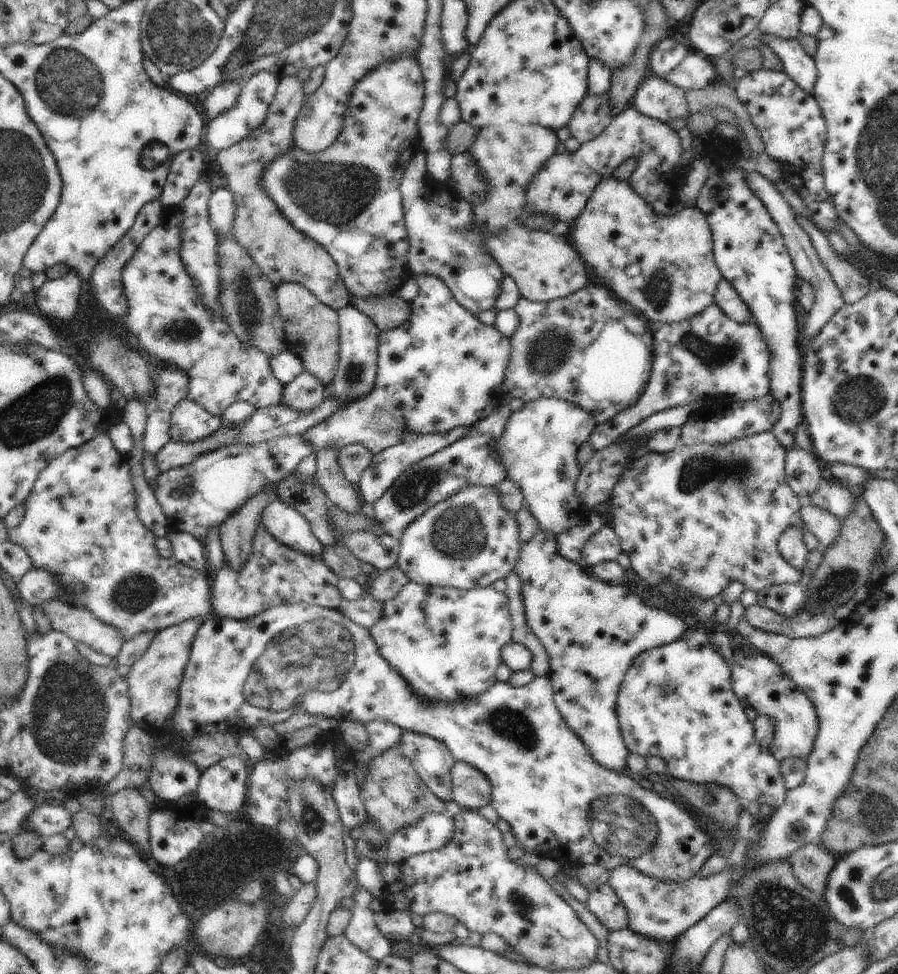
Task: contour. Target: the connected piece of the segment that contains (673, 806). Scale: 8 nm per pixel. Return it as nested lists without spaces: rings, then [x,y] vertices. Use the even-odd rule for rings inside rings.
[[[282,603],[243,621],[229,618],[221,619],[218,616],[213,619],[206,618],[206,620],[202,621],[201,627],[196,631],[190,654],[185,664],[183,679],[177,691],[179,692],[179,701],[175,709],[173,720],[171,721],[171,728],[165,731],[165,733],[160,734],[168,736],[167,748],[153,756],[153,771],[149,776],[148,782],[150,790],[152,790],[154,794],[157,794],[165,804],[174,805],[179,798],[196,791],[199,785],[199,778],[202,774],[194,764],[185,758],[184,752],[177,748],[177,744],[180,740],[184,742],[184,740],[193,738],[193,736],[202,736],[218,731],[229,731],[230,728],[234,728],[234,726],[248,728],[248,730],[250,730],[250,728],[255,729],[256,727],[274,726],[276,723],[283,723],[298,712],[323,714],[324,716],[336,718],[338,721],[350,719],[364,724],[368,724],[376,719],[388,719],[400,728],[430,735],[435,739],[441,740],[443,743],[446,743],[446,746],[450,749],[456,761],[471,764],[474,768],[482,772],[482,774],[485,774],[491,784],[491,805],[498,813],[499,818],[503,818],[510,824],[510,830],[516,839],[516,845],[524,848],[525,852],[530,852],[530,854],[536,853],[540,857],[552,858],[552,860],[557,860],[562,866],[570,866],[570,868],[578,864],[585,865],[586,862],[590,862],[591,865],[600,865],[609,871],[613,871],[617,866],[628,863],[649,877],[654,877],[659,881],[669,883],[690,880],[696,875],[696,872],[704,866],[704,862],[713,854],[714,842],[710,842],[706,833],[702,832],[700,828],[696,826],[694,815],[689,806],[684,807],[676,801],[661,798],[653,790],[651,791],[640,787],[634,779],[628,776],[628,773],[622,775],[609,768],[604,768],[601,764],[598,764],[598,761],[595,761],[592,756],[590,756],[590,753],[586,750],[586,745],[583,744],[583,740],[580,740],[580,738],[576,736],[576,733],[567,727],[562,715],[558,712],[556,703],[554,702],[553,686],[548,675],[535,677],[532,682],[521,687],[513,687],[511,684],[498,681],[479,697],[468,697],[455,703],[426,701],[425,697],[421,699],[415,695],[409,688],[409,684],[399,675],[399,672],[396,672],[392,666],[378,654],[377,646],[369,630],[347,619],[341,612],[338,612],[338,609],[325,609],[324,607],[306,605],[303,603]]]

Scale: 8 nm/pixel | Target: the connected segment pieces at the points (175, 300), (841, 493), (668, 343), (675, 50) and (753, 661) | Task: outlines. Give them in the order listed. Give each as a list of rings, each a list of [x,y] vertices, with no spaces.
[[[179,207],[165,208],[160,224],[146,236],[123,268],[128,310],[127,315],[118,320],[139,339],[140,346],[152,358],[164,362],[166,367],[186,372],[190,379],[187,397],[210,414],[222,418],[226,408],[236,401],[252,403],[258,409],[277,405],[281,402],[283,384],[274,376],[267,354],[236,338],[226,321],[199,302],[201,297],[180,258],[182,219]]]
[[[836,479],[821,482],[820,488],[810,497],[803,499],[803,503],[820,507],[835,514],[840,520],[853,511],[854,503],[858,500]]]
[[[712,303],[704,312],[698,313],[690,320],[661,324],[653,334],[653,367],[648,386],[642,396],[634,406],[620,410],[608,422],[597,425],[590,435],[590,442],[596,451],[606,448],[649,416],[669,408],[683,407],[704,400],[708,396],[729,396],[738,401],[762,398],[769,393],[769,360],[771,358],[753,316],[746,325],[738,324],[730,320],[716,303]]]
[[[666,37],[652,49],[649,56],[649,68],[654,72],[654,76],[662,78],[675,69],[690,52],[690,49],[676,42],[674,38]]]
[[[712,632],[709,641],[729,664],[733,691],[741,705],[773,720],[775,731],[768,748],[772,756],[778,762],[789,758],[807,760],[819,734],[819,716],[810,697],[802,689],[796,688],[796,684],[770,655],[762,651],[747,653],[734,646],[732,638],[723,633]]]

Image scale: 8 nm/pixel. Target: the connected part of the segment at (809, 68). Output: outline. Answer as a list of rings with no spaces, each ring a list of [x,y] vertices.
[[[759,34],[760,40],[770,47],[780,58],[786,71],[800,88],[812,93],[817,79],[814,59],[804,51],[796,39],[783,39],[776,35]]]

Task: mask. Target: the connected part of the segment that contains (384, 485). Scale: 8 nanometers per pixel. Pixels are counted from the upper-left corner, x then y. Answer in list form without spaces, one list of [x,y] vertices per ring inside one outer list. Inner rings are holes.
[[[456,427],[446,434],[436,434],[434,432],[419,436],[412,441],[404,441],[393,447],[384,449],[382,452],[375,454],[368,464],[368,468],[362,472],[360,480],[356,484],[358,493],[362,502],[375,503],[387,490],[394,484],[394,481],[400,476],[409,466],[421,461],[423,458],[450,446],[456,442],[464,433],[467,433],[472,427]]]

